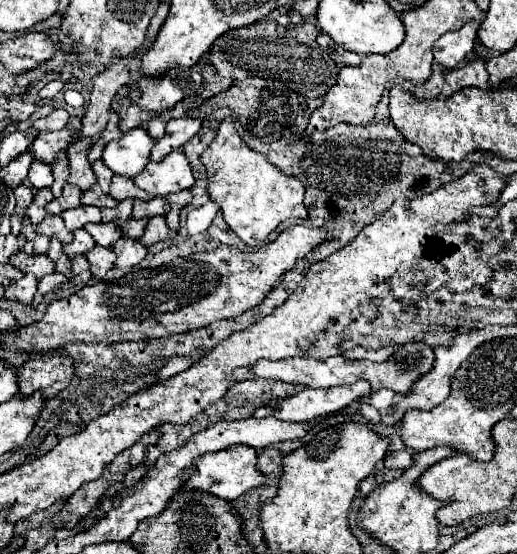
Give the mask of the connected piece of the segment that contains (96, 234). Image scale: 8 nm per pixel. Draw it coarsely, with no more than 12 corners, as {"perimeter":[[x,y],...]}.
{"perimeter":[[87,223],[83,227],[97,245],[111,247],[123,237],[117,223]]}

